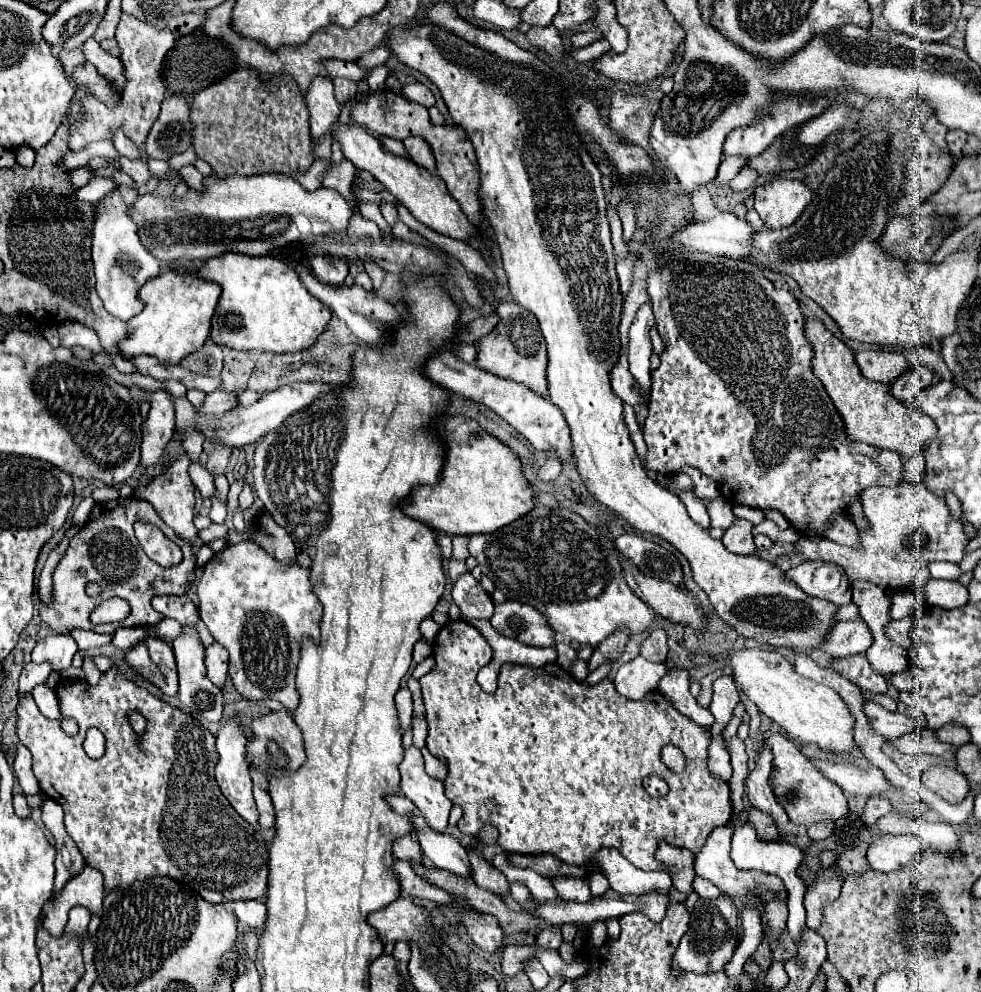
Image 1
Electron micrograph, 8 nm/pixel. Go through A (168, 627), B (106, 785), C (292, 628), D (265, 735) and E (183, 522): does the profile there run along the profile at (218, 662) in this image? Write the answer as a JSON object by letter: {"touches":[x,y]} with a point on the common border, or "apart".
{"A":"apart","B":"apart","C":{"touches":[226,651]},"D":"apart","E":"apart"}

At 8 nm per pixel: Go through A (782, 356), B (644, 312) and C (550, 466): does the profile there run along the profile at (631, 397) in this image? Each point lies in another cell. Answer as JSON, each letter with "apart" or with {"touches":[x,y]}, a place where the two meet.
{"A":{"touches":[646,414]},"B":{"touches":[632,375]},"C":"apart"}

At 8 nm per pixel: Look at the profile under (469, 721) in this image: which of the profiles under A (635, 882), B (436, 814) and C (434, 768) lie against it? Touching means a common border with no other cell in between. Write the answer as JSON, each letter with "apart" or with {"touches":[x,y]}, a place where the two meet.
{"A":{"touches":[626,859]},"B":{"touches":[445,793]},"C":{"touches":[438,757]}}

